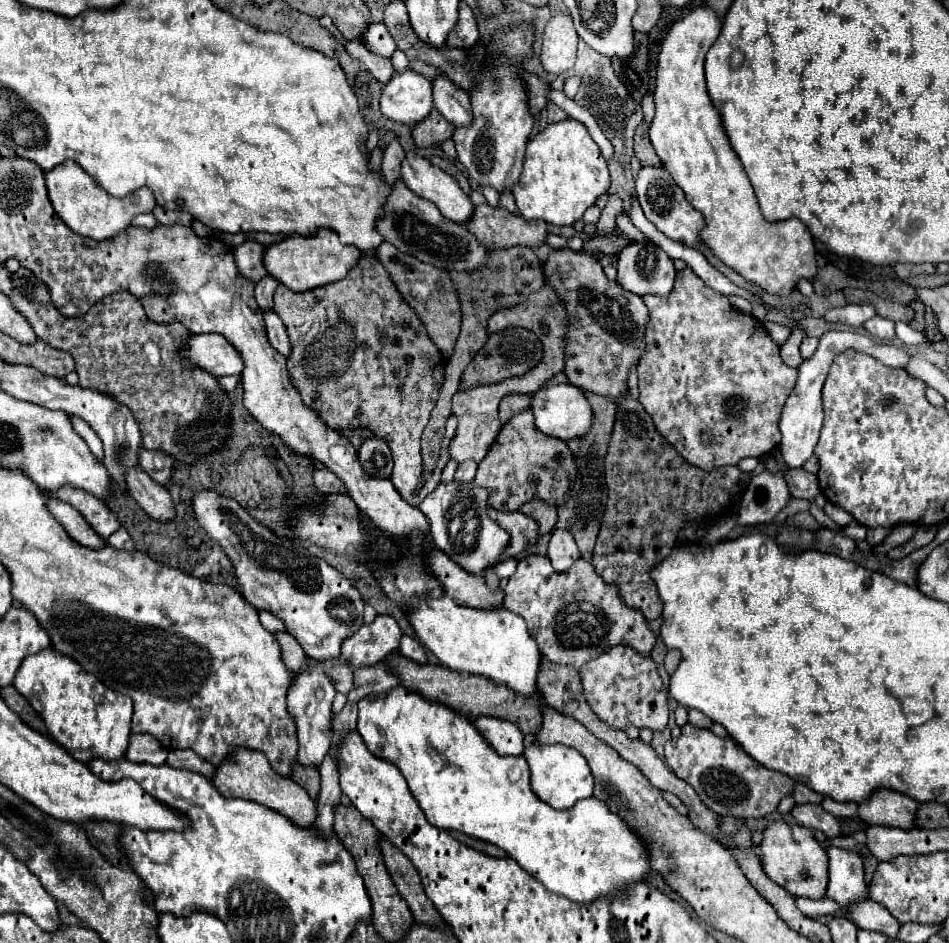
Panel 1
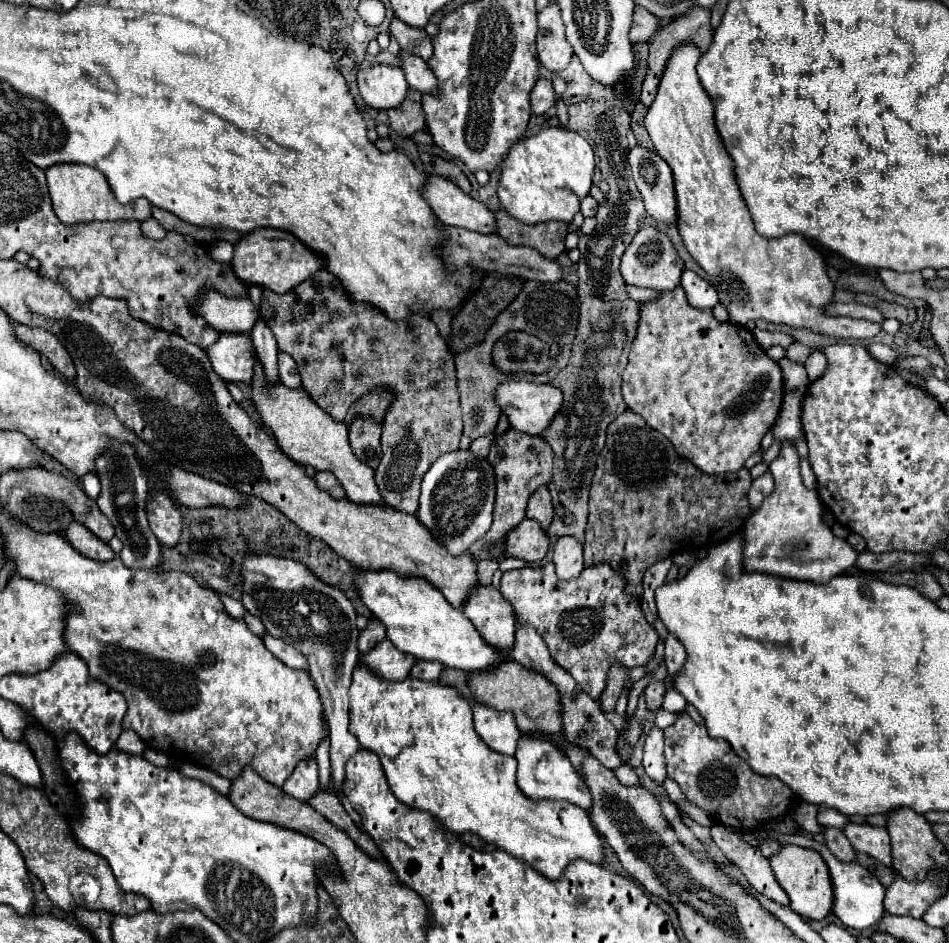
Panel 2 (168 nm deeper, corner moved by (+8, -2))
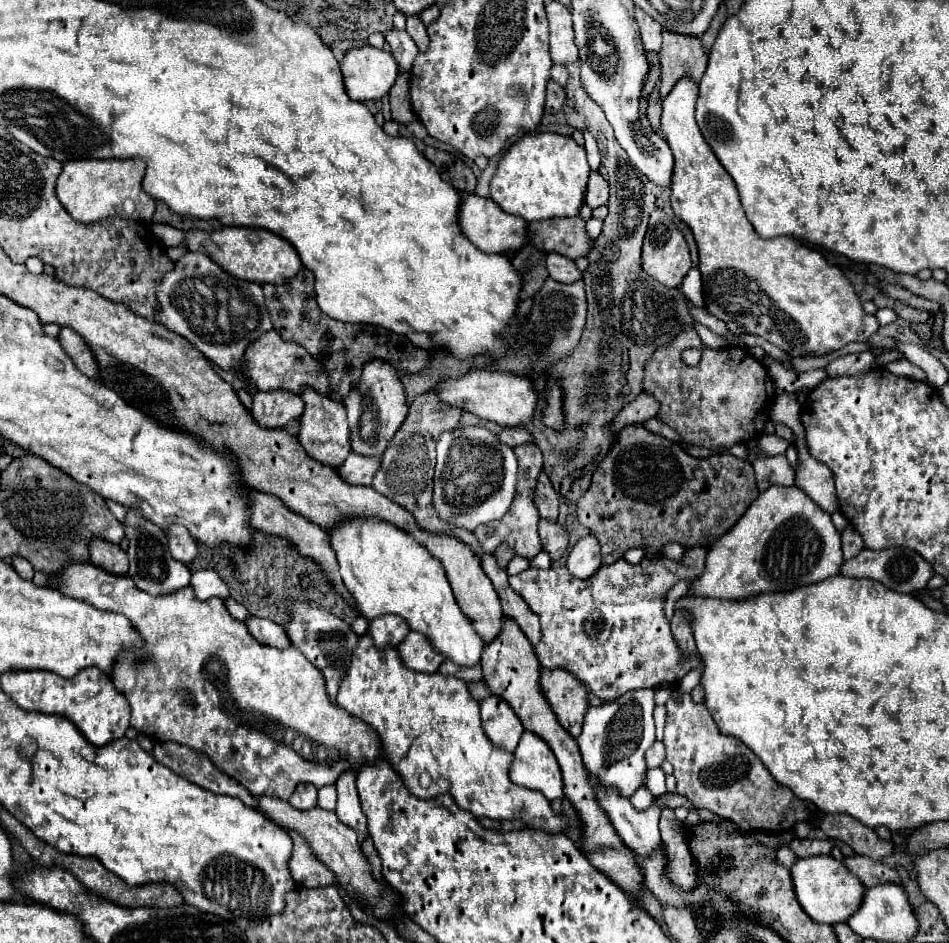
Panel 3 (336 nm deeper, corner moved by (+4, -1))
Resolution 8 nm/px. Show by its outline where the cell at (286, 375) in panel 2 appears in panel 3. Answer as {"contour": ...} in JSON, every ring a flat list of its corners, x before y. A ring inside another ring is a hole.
{"contour":[[305,390,301,394,301,398,305,400,305,412,301,416,301,428,299,428,299,442,301,446,307,450,307,454,315,460,319,460,325,466,341,466,347,458,347,454,351,452,351,444,349,444,349,426,347,426,347,414,345,414,345,406,339,402,333,402,327,396,321,396,315,390]]}

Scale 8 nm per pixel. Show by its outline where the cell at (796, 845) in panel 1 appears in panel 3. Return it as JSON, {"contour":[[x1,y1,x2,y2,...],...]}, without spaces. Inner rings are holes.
{"contour":[[807,856,797,860,791,866,791,876,795,884,795,894,803,910,819,924,839,924,847,922,847,918,859,910,859,902,863,900,863,882,855,878,847,870,847,866,831,856]]}

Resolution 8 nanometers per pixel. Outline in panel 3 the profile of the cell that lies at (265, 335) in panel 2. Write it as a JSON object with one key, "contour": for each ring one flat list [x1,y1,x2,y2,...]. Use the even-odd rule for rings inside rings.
{"contour":[[285,390,257,392,253,394,251,416,263,428,283,428,291,420,297,420,305,410,301,396,289,394]]}

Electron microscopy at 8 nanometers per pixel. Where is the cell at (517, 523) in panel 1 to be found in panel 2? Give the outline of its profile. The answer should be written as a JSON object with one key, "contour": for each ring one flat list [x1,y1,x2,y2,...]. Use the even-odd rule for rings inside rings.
{"contour":[[523,519,517,527,507,531,503,541,503,557,523,559,527,563,537,563,547,553,549,539,535,519]]}

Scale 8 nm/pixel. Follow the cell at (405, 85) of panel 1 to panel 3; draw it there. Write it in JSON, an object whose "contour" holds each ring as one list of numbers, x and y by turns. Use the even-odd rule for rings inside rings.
{"contour":[[363,46,345,52,341,74,347,96,359,102,381,100,397,80,399,66,385,50]]}

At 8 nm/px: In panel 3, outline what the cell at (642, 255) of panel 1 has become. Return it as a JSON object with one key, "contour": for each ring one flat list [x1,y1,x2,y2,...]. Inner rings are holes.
{"contour":[[653,210,651,218,649,218,649,230,643,242,643,270,655,278,657,282,669,286,669,288,677,288,683,280,683,276,689,272,691,268,691,258,689,258,689,246,683,238,683,234,677,230,677,226,673,224,673,220,663,212,663,210]]}

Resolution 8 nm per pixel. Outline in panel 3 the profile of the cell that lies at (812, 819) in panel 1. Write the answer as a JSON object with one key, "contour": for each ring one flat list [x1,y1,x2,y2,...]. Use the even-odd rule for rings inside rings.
{"contour":[[851,856,851,858,845,858,843,860,845,866,863,880,865,886,879,886,881,882,895,882,901,886,901,878,897,874,897,870,885,866,883,862,875,862,871,858,865,858,865,856]]}

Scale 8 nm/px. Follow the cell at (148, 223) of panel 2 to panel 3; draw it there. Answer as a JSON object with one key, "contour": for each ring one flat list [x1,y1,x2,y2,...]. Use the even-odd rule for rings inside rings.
{"contour":[[155,224,153,234,169,248,169,246,187,246,189,252,205,252,209,258,213,258,225,272,229,272,235,278,241,280,251,280,251,282,259,282,259,284,283,284,285,280,293,278,303,266,301,260,295,252,295,248,283,240,281,236,263,230,263,228,221,228,221,230,213,230,213,232,205,232,205,230,177,230,173,226,163,226,163,224]]}

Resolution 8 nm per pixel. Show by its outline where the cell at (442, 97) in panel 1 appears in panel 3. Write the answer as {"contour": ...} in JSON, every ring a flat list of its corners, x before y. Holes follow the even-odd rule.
{"contour":[[391,28,391,30,385,34,385,40,389,42,389,46,391,46,391,50,393,50,391,54,393,54,393,58,397,60,399,68,401,68,403,72,411,72,413,60,415,60,415,56,419,54,413,38,411,38,405,30,395,30,395,28]]}

